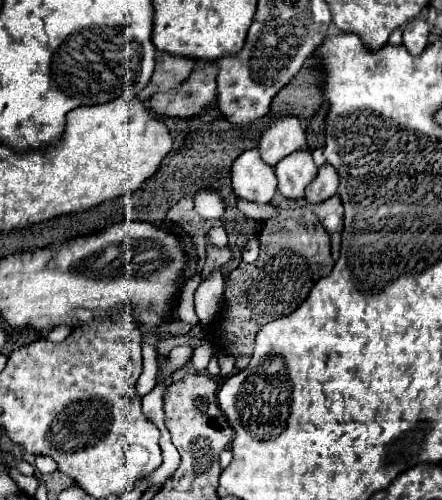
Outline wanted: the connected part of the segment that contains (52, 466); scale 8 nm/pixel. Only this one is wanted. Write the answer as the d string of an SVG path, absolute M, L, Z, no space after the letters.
M38 455L36 456L36 470L40 470L42 474L52 474L52 472L58 470L58 466L56 466L56 462L52 458Z

